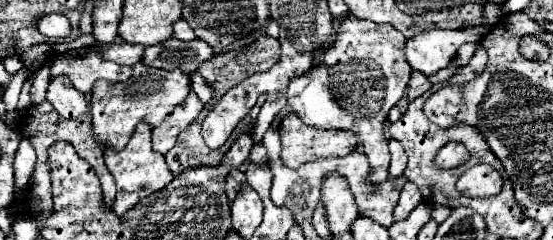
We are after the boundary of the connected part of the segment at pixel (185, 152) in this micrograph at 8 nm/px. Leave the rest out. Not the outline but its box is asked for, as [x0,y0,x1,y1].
[165,133,231,175]

